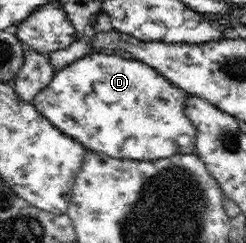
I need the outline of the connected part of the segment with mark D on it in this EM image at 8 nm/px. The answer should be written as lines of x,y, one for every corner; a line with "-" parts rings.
94,51
57,71
53,80
37,96
33,96
31,102
55,128
78,140
88,150
105,153
111,158
159,160
179,153
194,153
196,126
185,114
185,98
188,95
148,64
122,58
109,51

